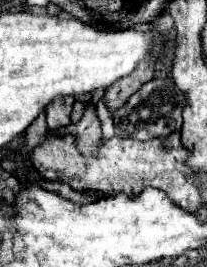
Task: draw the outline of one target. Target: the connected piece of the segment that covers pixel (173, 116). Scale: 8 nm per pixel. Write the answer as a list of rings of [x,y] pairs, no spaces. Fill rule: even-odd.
[[[151,79],[135,95],[131,95],[125,107],[119,109],[117,115],[113,117],[115,135],[133,137],[139,141],[147,141],[153,137],[167,137],[173,131],[181,131],[183,109],[185,109],[185,95],[181,89],[175,87],[171,79]]]

